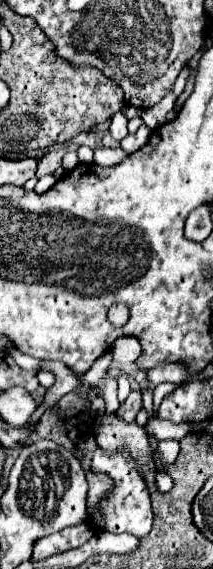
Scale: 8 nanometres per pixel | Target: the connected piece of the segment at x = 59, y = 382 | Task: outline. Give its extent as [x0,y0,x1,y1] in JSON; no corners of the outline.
[25,360,79,428]

